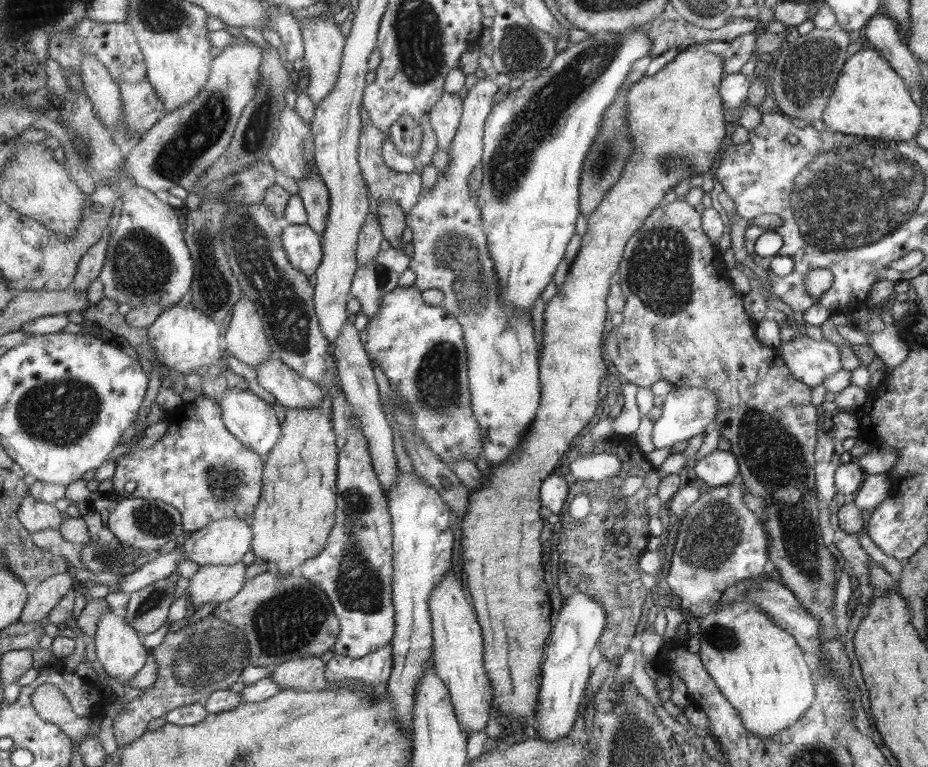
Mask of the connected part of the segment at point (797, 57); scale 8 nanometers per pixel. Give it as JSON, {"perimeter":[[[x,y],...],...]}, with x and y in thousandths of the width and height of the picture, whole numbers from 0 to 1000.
{"perimeter":[[[899,34],[892,39],[879,37],[870,46],[856,46],[843,68],[837,68],[832,117],[838,130],[838,140],[846,151],[873,162],[887,153],[892,129],[905,99],[912,77],[916,46],[909,38]]]}

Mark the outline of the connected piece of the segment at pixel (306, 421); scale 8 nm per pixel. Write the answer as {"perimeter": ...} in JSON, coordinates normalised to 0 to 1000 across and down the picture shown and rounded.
{"perimeter":[[[349,518],[344,532],[310,532],[303,554],[304,570],[286,597],[284,634],[276,670],[269,684],[273,687],[272,716],[275,728],[290,733],[291,742],[310,751],[319,746],[330,730],[343,725],[353,704],[361,682],[362,668],[362,571],[356,550],[356,518]]]}

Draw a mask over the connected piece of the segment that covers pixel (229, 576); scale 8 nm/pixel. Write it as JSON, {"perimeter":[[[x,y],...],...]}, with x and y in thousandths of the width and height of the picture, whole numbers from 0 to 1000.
{"perimeter":[[[259,733],[250,738],[224,738],[214,739],[211,747],[205,752],[203,784],[212,794],[223,785],[244,785],[256,776],[264,765],[264,754],[267,738]]]}

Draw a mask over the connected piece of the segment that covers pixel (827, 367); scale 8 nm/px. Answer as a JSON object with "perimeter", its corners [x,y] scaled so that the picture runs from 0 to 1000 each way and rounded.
{"perimeter":[[[862,435],[841,449],[838,456],[843,469],[855,482],[856,492],[878,506],[907,482],[903,454],[890,443],[881,446]]]}

